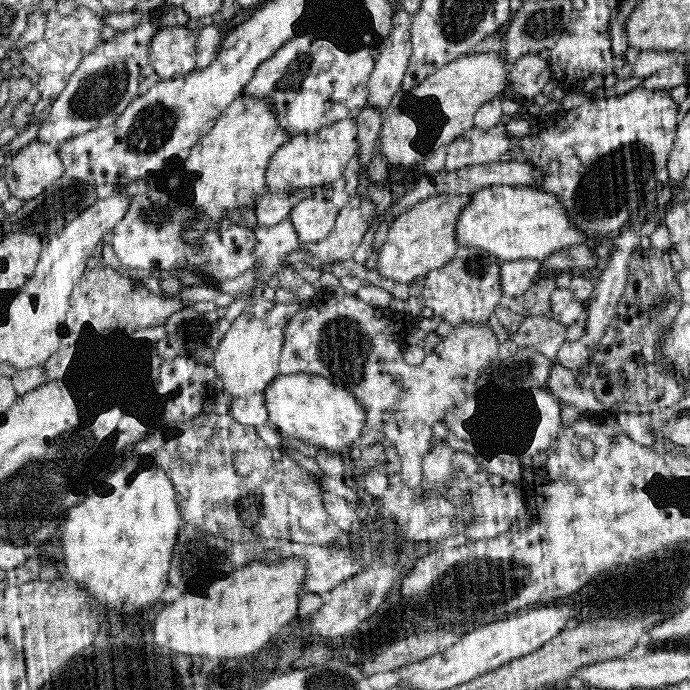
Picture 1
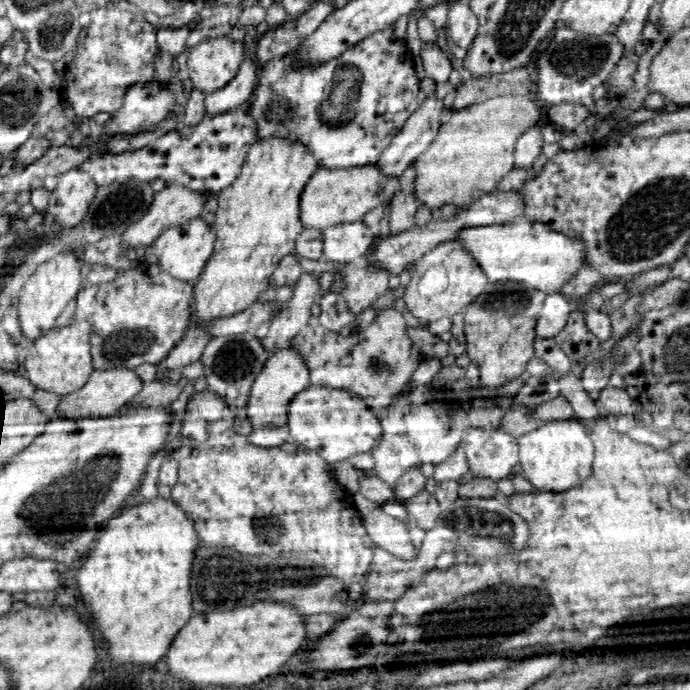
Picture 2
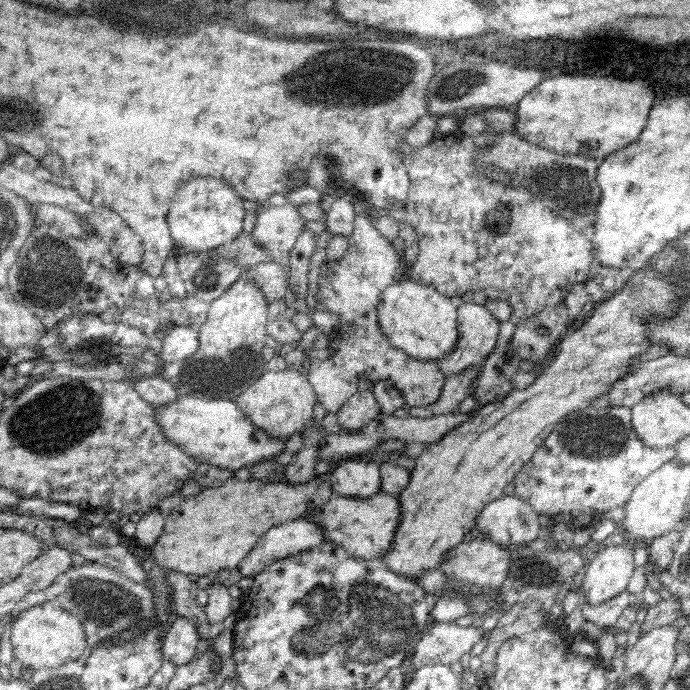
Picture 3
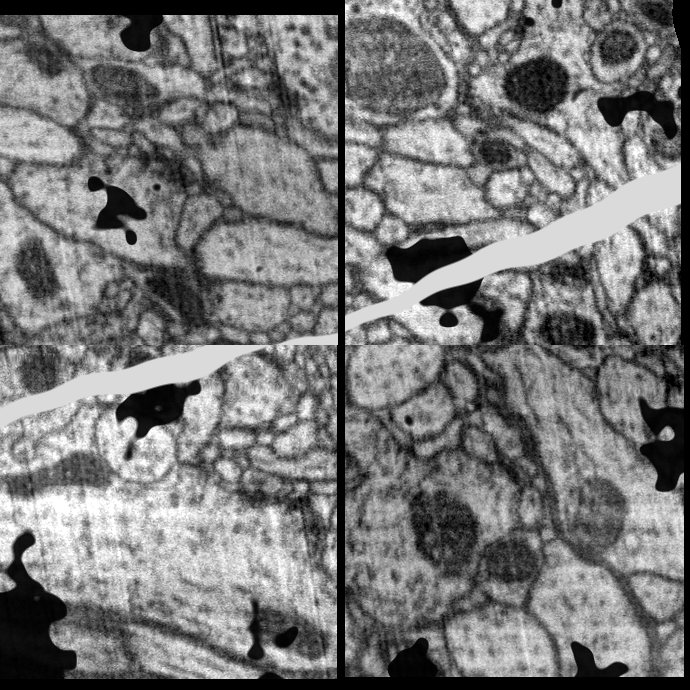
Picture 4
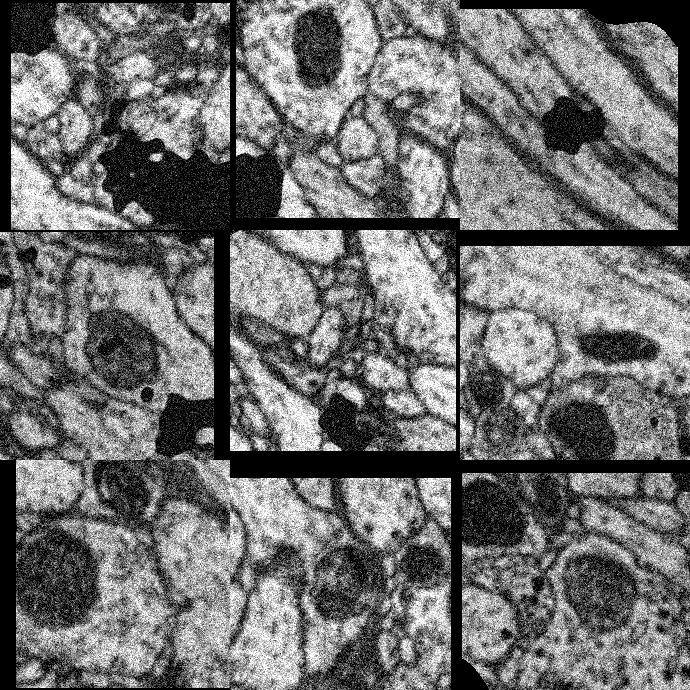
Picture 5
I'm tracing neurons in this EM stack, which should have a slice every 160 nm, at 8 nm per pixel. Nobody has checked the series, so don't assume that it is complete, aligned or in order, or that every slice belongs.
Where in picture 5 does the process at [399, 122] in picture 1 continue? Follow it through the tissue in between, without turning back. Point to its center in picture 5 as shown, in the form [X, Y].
[255, 277]

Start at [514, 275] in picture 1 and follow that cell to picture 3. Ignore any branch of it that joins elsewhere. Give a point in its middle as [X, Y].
[181, 341]

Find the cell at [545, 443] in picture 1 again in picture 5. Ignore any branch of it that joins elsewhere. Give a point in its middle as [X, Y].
[521, 345]

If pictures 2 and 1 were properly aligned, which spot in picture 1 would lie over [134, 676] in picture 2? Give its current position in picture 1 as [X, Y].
[104, 661]

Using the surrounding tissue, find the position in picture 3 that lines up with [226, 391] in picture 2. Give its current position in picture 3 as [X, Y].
[500, 364]

